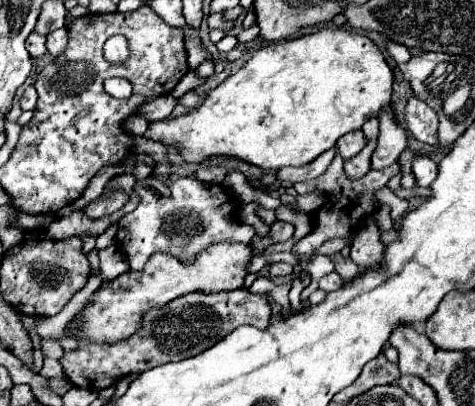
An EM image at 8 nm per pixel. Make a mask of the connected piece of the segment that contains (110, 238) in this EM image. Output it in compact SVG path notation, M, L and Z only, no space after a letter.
M110 226L102 236L98 236L98 240L96 240L96 250L108 248L110 244L114 244L114 240L116 240L116 226Z

